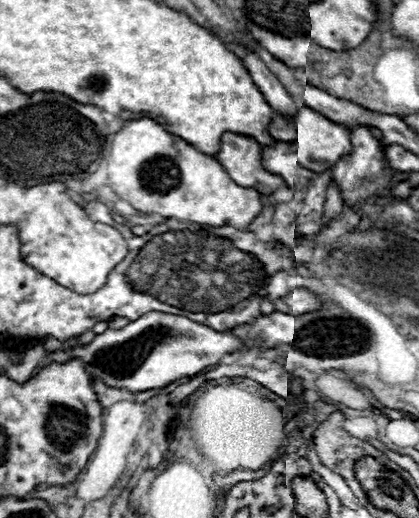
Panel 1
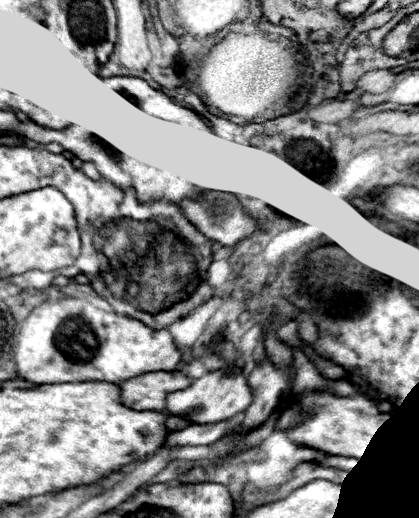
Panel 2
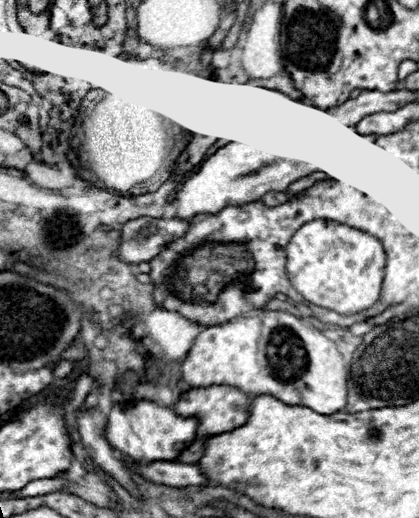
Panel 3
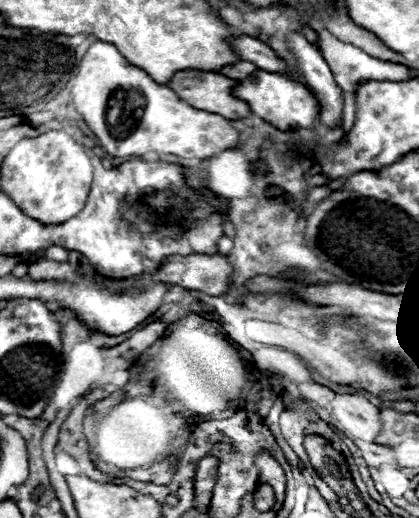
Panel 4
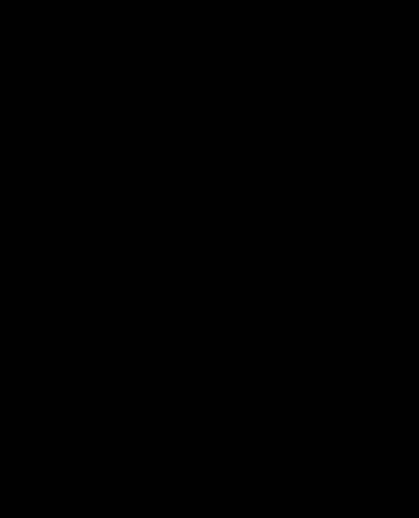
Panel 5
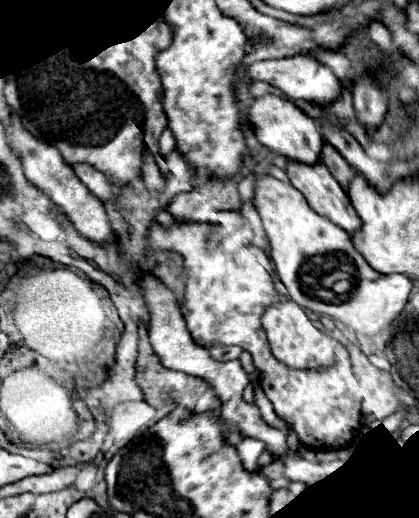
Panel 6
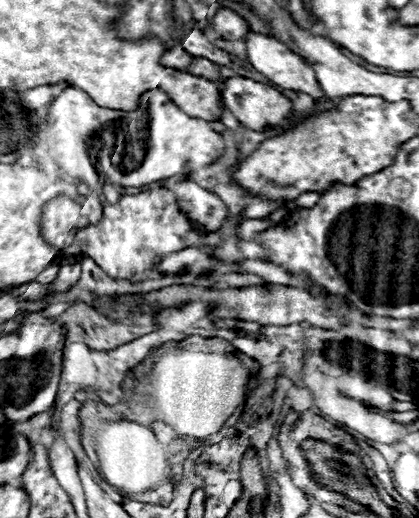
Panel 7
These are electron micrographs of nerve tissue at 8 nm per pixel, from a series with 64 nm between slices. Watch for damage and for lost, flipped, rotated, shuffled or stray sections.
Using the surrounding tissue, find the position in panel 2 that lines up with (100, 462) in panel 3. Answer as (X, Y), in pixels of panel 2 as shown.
(249, 430)

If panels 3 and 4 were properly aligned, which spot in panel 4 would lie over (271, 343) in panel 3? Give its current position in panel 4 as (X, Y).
(134, 123)

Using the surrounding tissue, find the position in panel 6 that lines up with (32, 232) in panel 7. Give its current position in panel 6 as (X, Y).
(310, 369)

